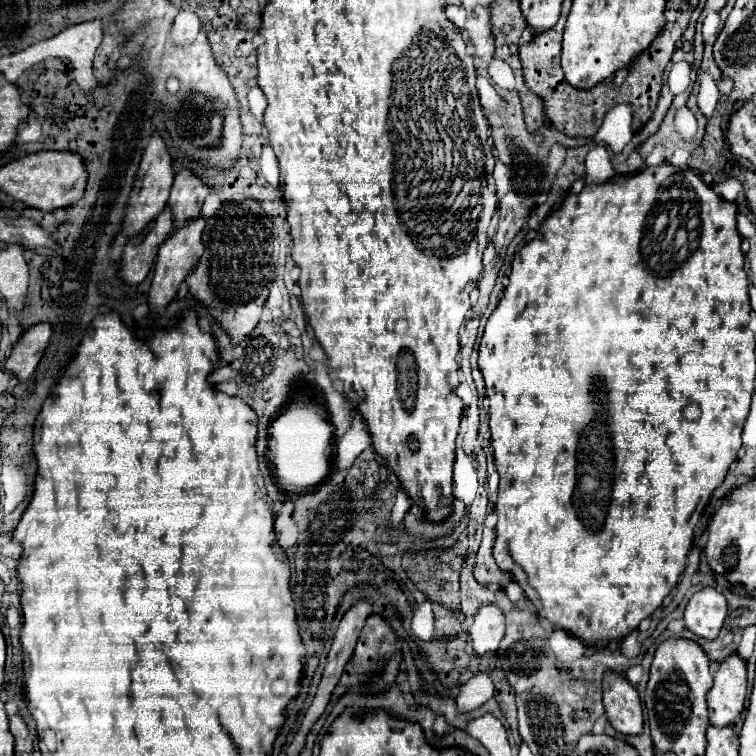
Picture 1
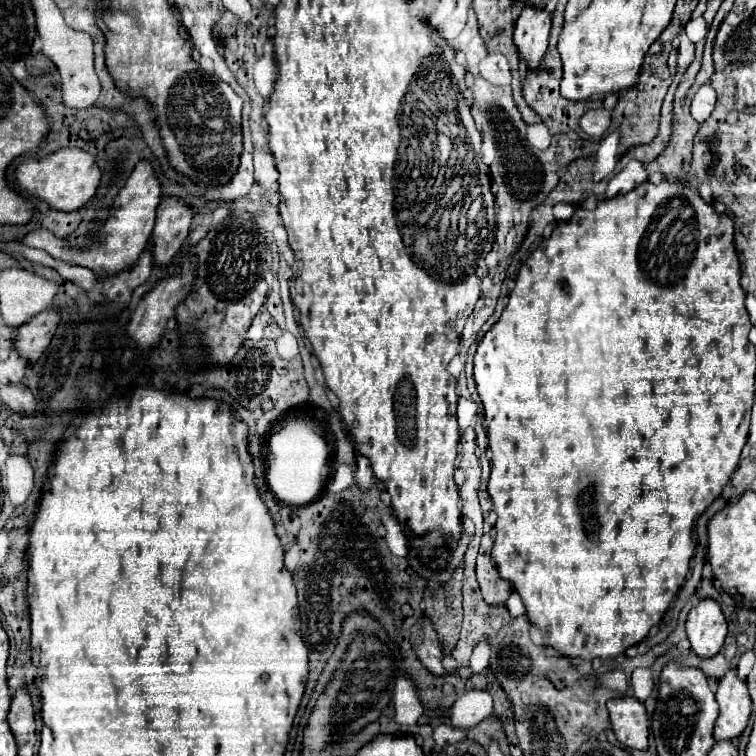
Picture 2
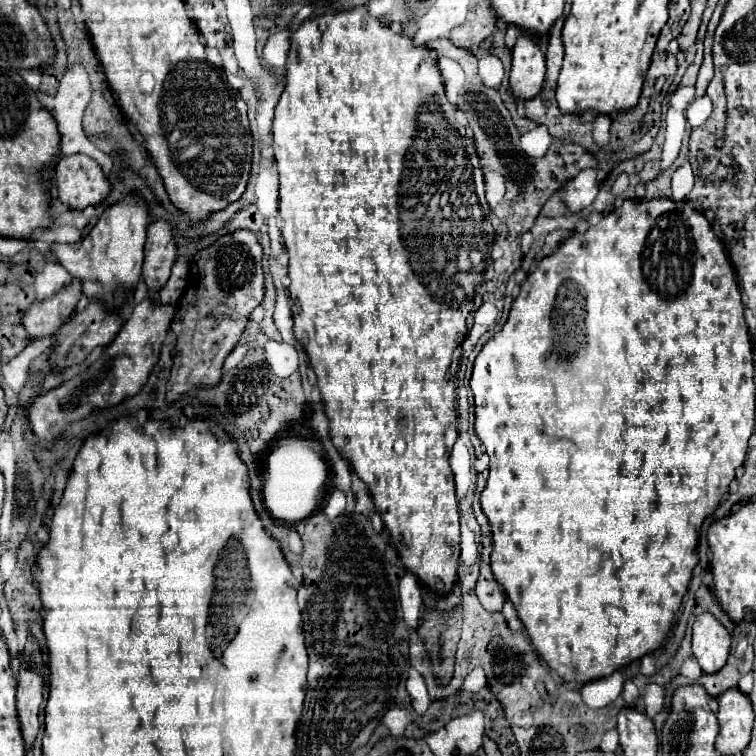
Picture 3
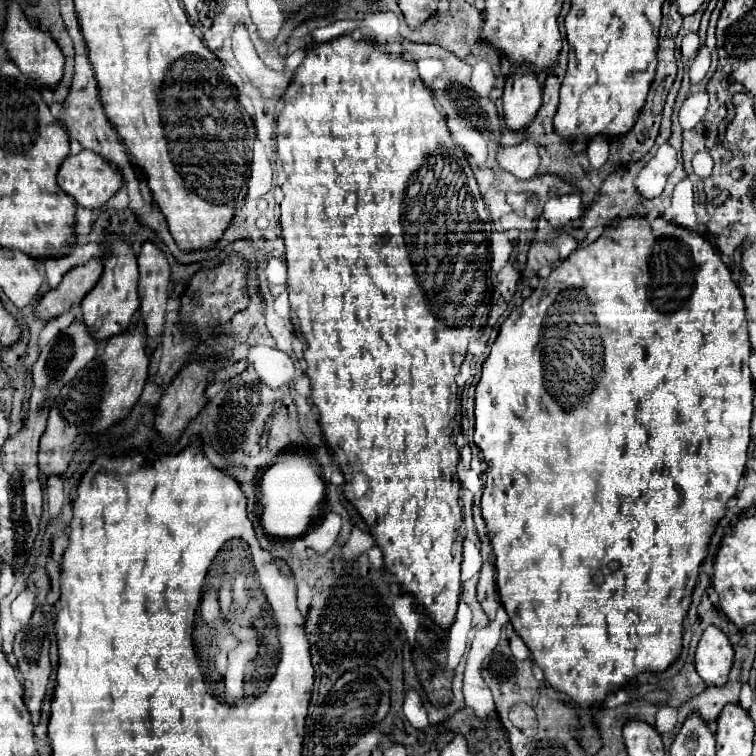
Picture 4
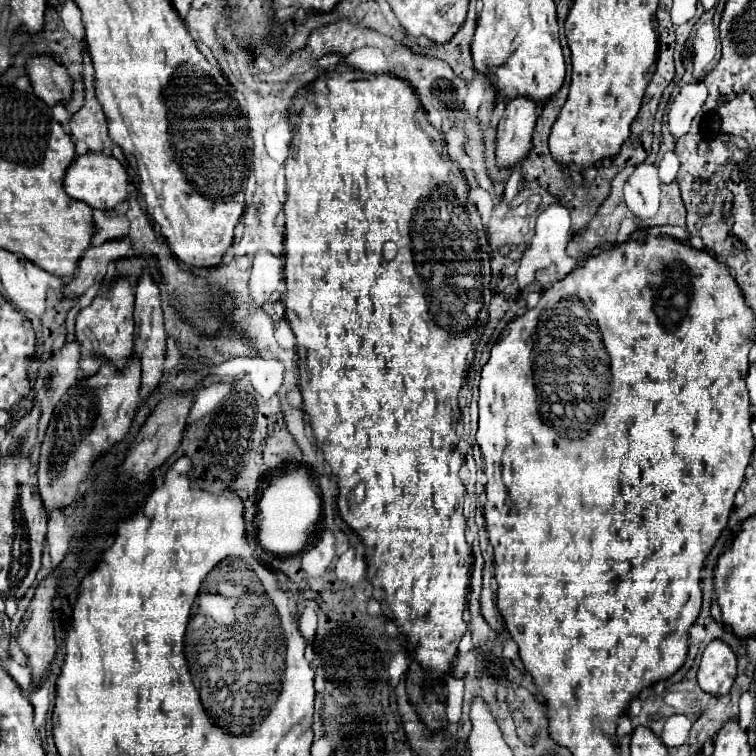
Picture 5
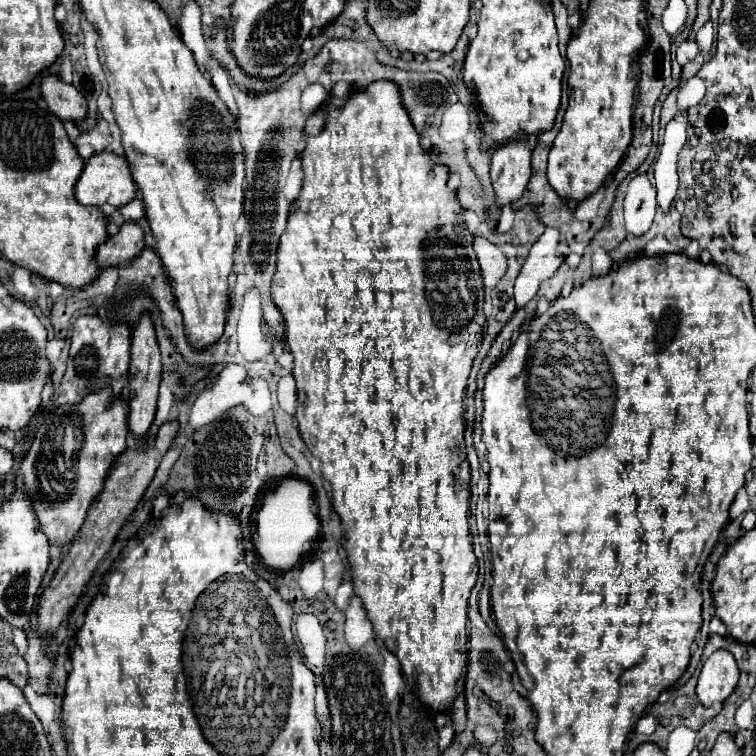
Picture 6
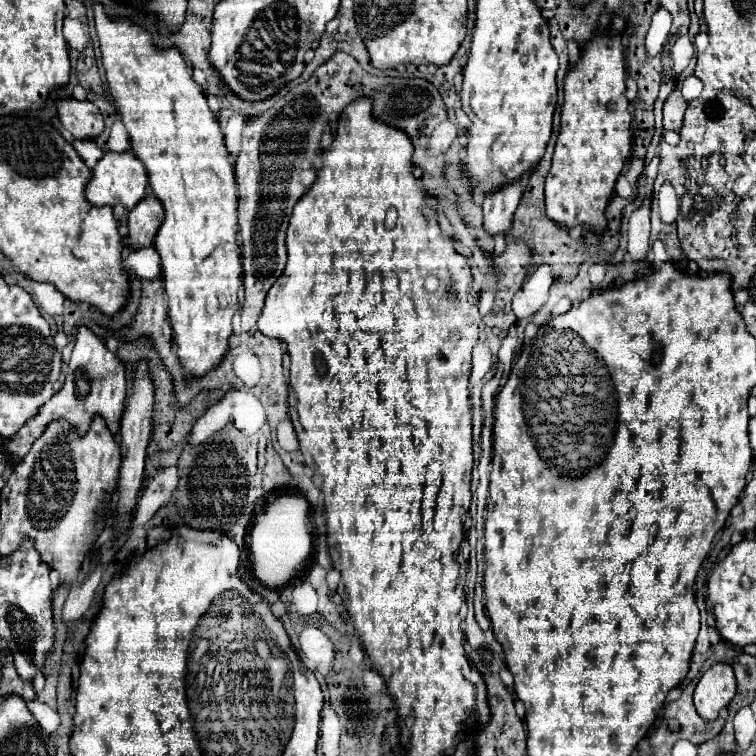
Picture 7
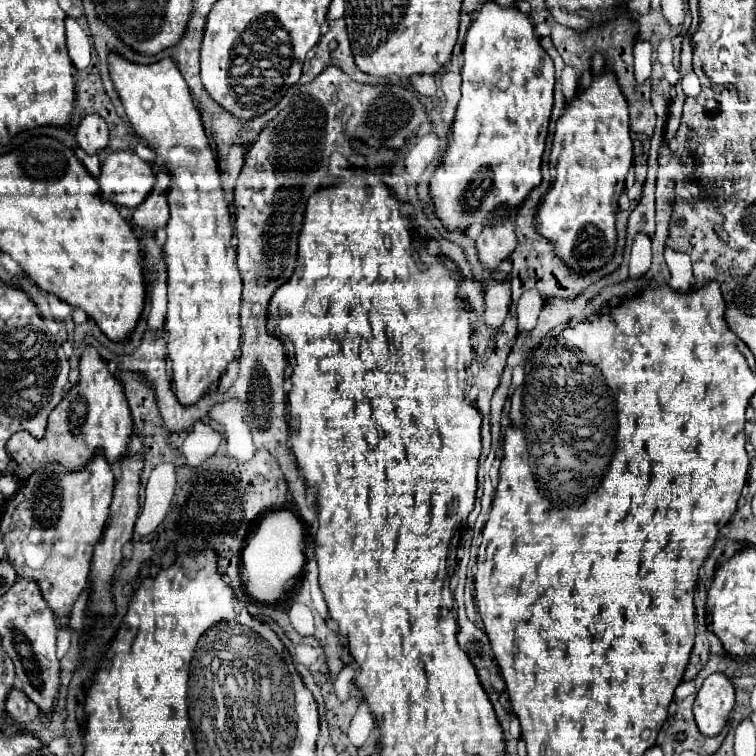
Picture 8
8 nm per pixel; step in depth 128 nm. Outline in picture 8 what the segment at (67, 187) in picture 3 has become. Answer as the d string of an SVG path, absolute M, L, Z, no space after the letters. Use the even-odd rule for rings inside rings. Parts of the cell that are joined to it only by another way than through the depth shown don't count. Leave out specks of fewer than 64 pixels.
M122 150L106 156L98 182L104 200L126 208L136 208L154 190L156 174L152 164L138 158L134 152Z

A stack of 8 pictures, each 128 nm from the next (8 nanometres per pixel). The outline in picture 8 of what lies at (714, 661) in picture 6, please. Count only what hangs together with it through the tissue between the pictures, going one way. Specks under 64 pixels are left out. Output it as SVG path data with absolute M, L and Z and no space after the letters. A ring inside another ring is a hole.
M712 674L696 694L694 718L704 736L716 736L728 722L734 708L734 688L724 674Z

